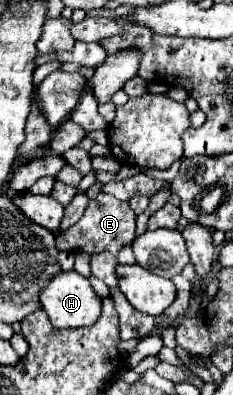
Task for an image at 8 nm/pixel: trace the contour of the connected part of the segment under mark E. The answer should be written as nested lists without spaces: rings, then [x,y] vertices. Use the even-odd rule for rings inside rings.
[[[98,194],[86,208],[84,216],[70,228],[60,230],[56,234],[56,246],[58,250],[64,252],[84,252],[84,254],[100,254],[100,252],[110,252],[114,256],[118,256],[118,252],[132,244],[132,240],[136,238],[136,214],[132,212],[128,202],[122,202],[118,198],[114,198],[112,194]]]

